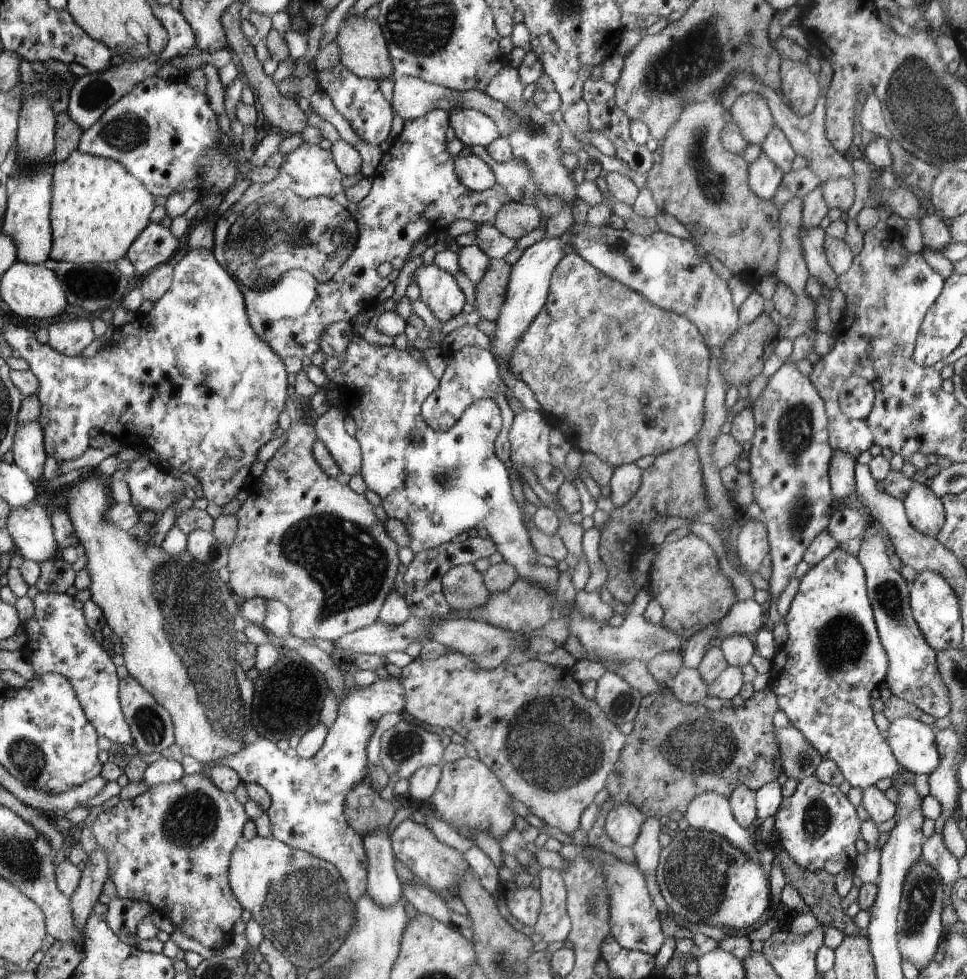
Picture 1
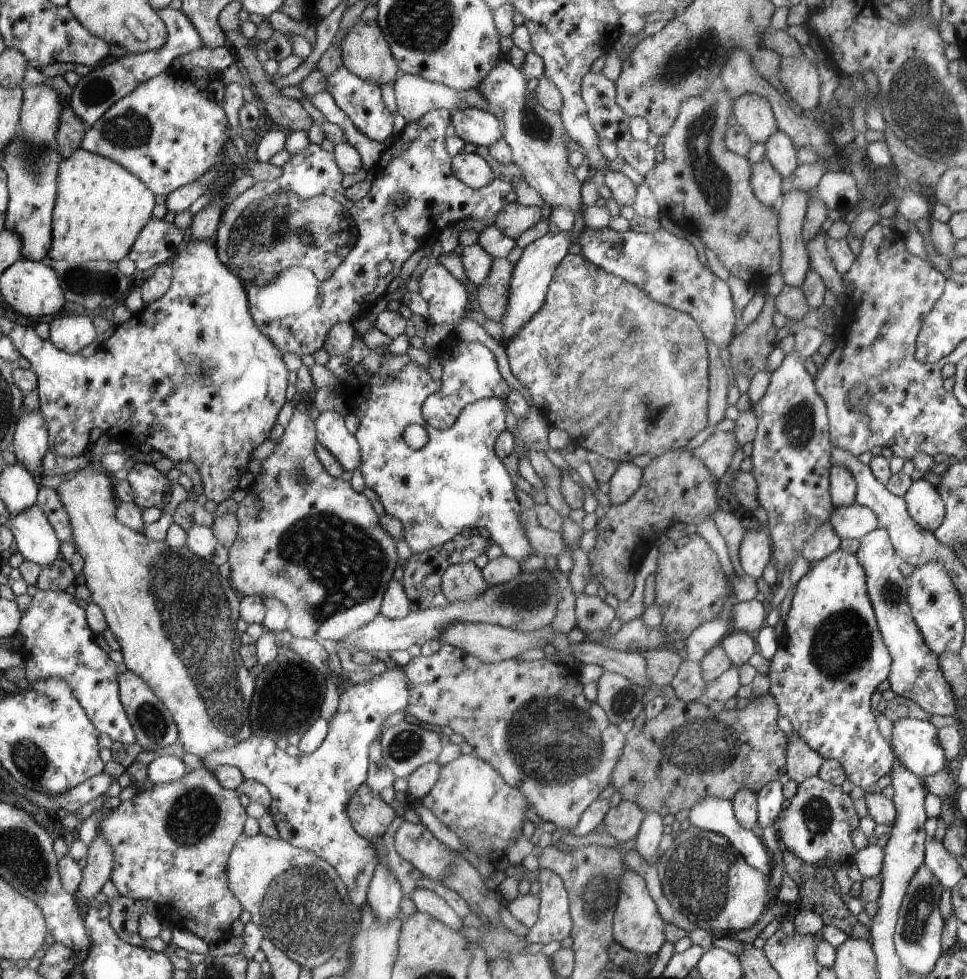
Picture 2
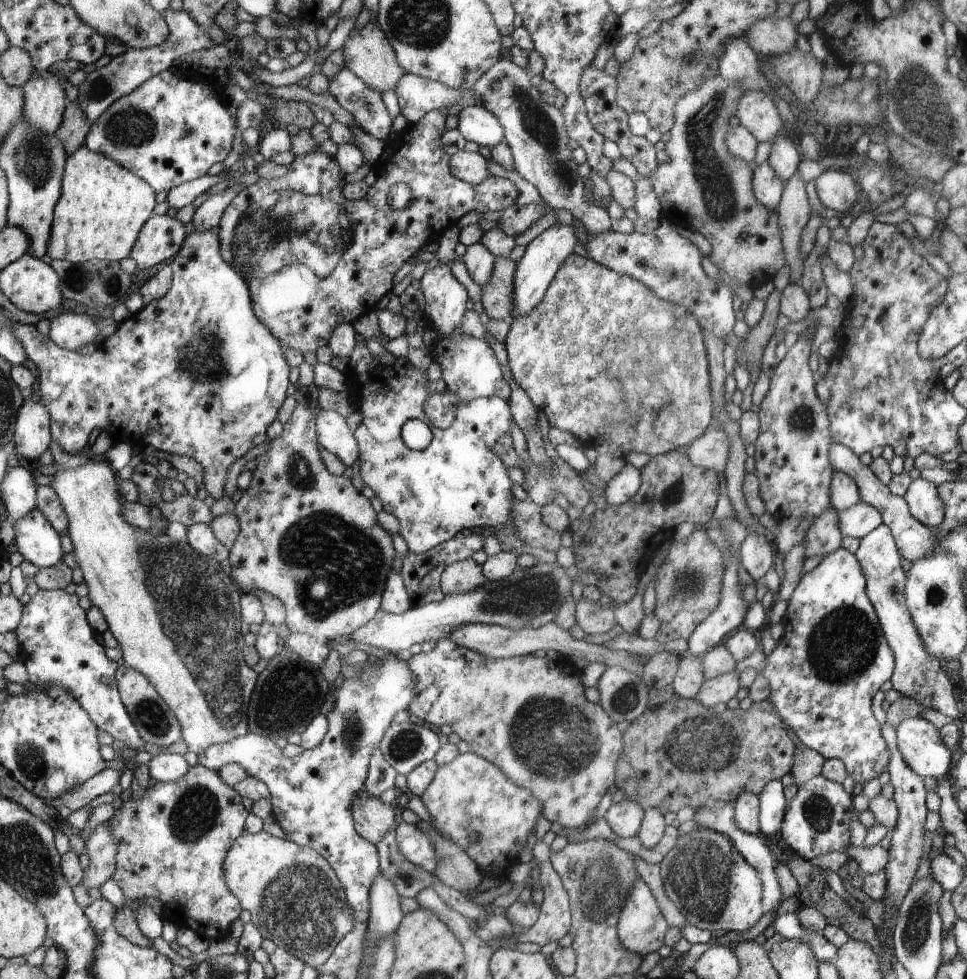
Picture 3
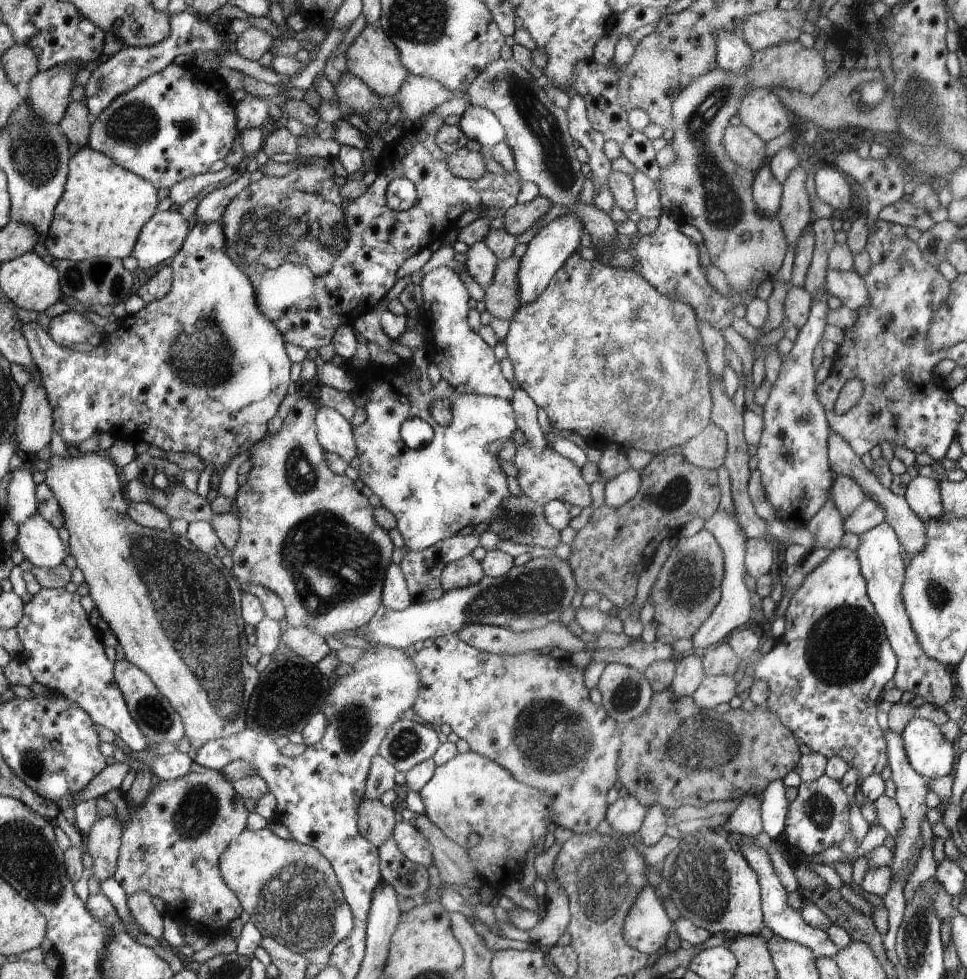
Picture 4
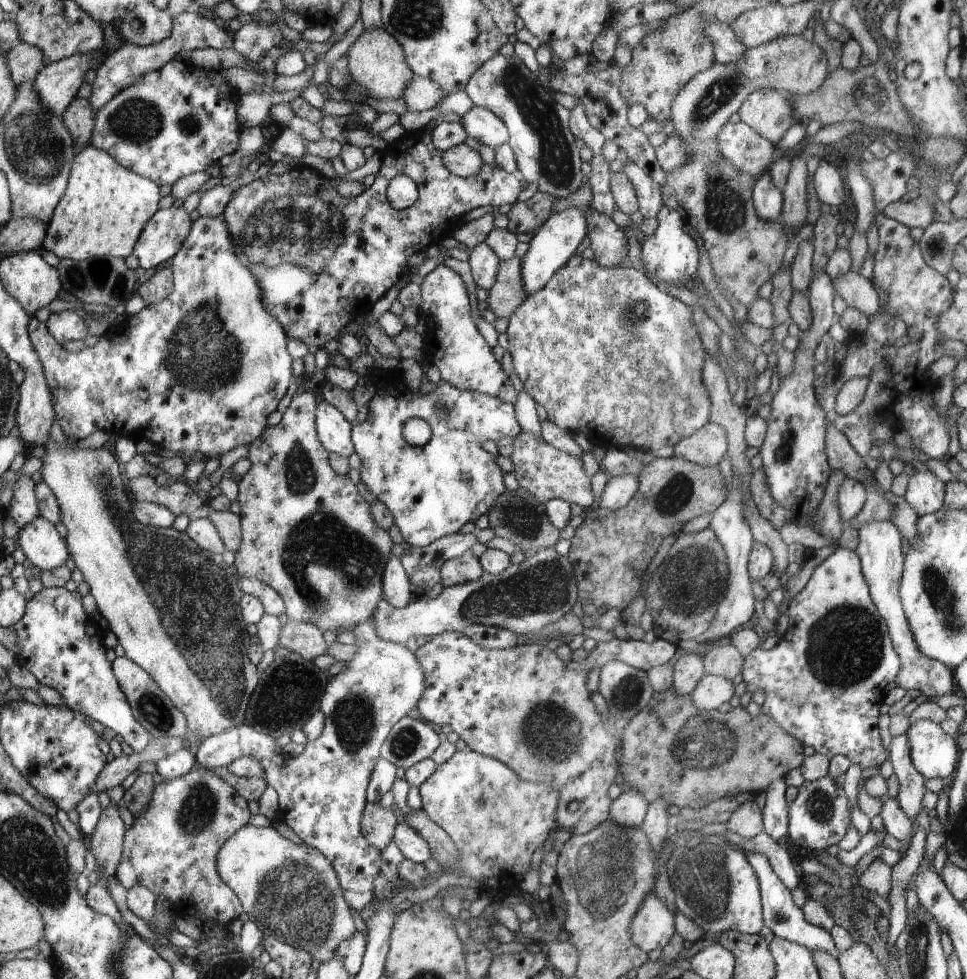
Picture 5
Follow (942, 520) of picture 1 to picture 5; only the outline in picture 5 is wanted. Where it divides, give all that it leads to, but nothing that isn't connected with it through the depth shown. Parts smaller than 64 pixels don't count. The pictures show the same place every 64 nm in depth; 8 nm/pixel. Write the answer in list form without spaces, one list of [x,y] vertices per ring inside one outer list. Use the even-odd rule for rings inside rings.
[[[917,471],[910,477],[904,498],[919,516],[938,512],[944,504],[945,482],[932,471]]]

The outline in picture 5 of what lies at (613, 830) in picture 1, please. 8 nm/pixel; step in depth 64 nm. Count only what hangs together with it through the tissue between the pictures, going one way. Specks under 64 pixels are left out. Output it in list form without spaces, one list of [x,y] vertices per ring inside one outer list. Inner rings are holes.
[[[631,788],[612,801],[609,820],[627,829],[640,829],[648,807],[646,799]]]

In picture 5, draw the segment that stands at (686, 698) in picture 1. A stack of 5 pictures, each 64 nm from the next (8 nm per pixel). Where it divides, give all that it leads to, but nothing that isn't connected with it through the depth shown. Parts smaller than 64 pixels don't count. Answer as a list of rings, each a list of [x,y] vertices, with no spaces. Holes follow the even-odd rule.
[[[688,653],[678,658],[673,666],[672,688],[680,695],[690,695],[704,675],[703,658],[695,653]]]

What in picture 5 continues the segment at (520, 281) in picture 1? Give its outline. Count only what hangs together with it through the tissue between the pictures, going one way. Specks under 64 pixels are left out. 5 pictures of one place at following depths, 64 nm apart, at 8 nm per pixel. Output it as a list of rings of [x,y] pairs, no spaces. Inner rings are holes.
[[[568,207],[562,212],[559,211],[533,234],[529,241],[529,249],[521,258],[523,287],[528,297],[534,295],[535,292],[542,291],[554,273],[575,254],[587,234],[587,213],[583,210],[584,207]]]

